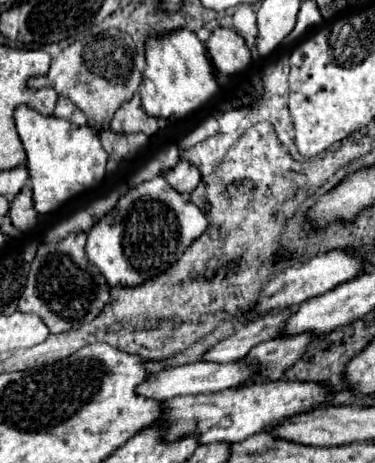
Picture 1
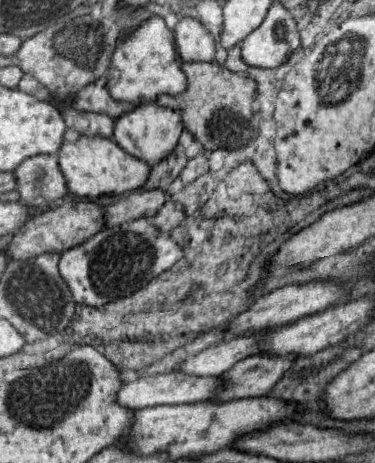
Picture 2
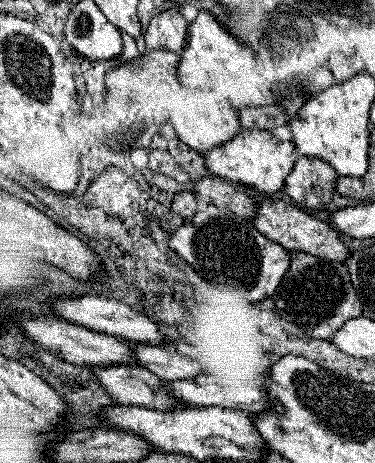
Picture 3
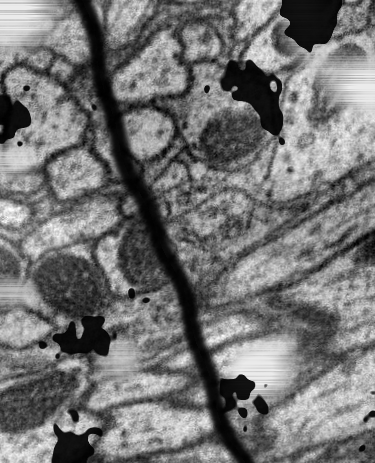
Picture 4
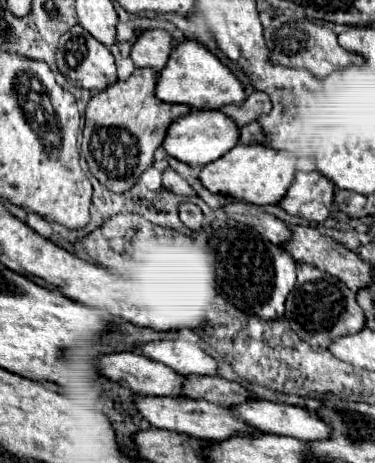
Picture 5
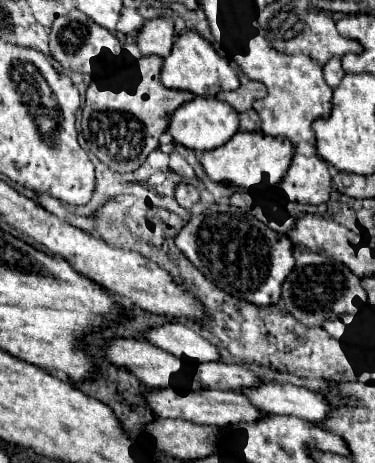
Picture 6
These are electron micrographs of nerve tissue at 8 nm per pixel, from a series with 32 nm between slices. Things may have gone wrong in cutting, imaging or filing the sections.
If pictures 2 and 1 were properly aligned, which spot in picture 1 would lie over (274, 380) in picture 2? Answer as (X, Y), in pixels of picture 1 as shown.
(286, 366)

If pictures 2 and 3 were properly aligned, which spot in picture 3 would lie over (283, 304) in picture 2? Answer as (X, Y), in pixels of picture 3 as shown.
(98, 310)

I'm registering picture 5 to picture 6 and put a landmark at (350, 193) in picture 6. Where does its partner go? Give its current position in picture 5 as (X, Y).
(350, 211)

